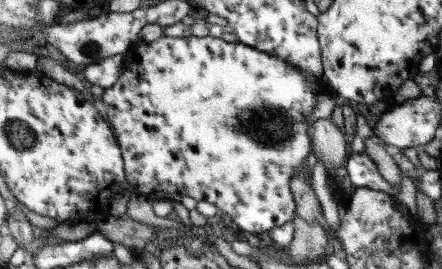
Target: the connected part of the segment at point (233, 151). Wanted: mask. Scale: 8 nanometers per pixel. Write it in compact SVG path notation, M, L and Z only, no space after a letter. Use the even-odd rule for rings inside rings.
M162 34L158 39L149 42L137 41L123 54L123 70L116 81L101 95L102 104L108 118L110 128L116 135L115 141L119 146L123 159L123 171L126 182L134 192L147 195L153 191L170 193L174 198L187 195L195 201L207 201L220 211L228 213L232 221L242 231L249 231L263 237L273 227L278 227L287 221L292 221L295 215L295 203L290 188L290 179L297 177L302 169L301 161L306 158L311 148L311 139L306 132L306 119L314 110L319 90L324 84L322 77L304 75L293 65L280 61L258 49L252 49L238 41L226 42L212 36L168 37Z

